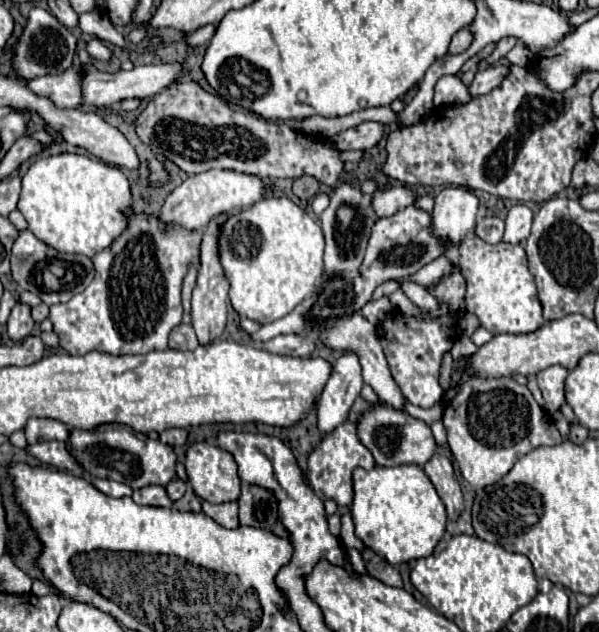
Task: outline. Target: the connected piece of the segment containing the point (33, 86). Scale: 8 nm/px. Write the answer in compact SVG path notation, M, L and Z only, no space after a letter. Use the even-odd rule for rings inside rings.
M69 68L59 76L41 76L27 82L27 88L37 96L47 96L57 108L77 108L81 104L79 70Z

